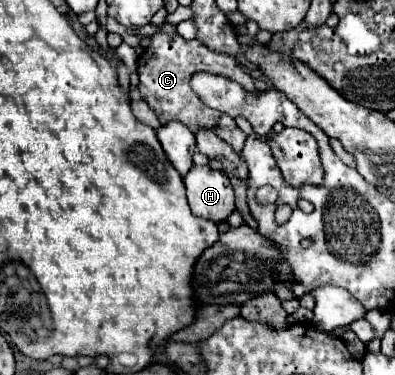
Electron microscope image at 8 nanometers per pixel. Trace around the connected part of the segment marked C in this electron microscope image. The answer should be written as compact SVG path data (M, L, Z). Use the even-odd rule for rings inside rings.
M160 32L154 34L152 44L144 50L144 54L138 58L138 74L140 74L140 92L146 100L146 104L158 114L162 124L168 124L170 120L178 120L182 124L186 124L192 132L196 132L196 126L204 126L214 130L224 142L228 142L236 152L240 152L244 148L246 142L246 134L234 124L234 120L222 112L212 112L190 88L190 76L194 72L212 72L212 74L220 74L232 80L238 80L240 84L244 84L244 88L248 90L256 90L252 78L248 76L246 70L242 70L236 62L236 58L230 58L228 54L216 54L214 50L210 50L208 46L202 46L202 42L198 40L184 40L178 32Z

